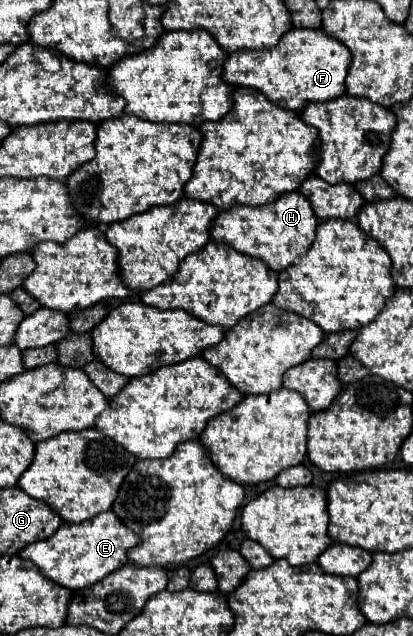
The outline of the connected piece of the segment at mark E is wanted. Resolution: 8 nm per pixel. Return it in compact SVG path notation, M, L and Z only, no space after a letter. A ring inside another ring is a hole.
M102 512L82 524L64 522L50 538L38 540L38 542L26 546L20 552L20 556L24 560L26 558L32 560L40 568L40 572L46 578L54 580L56 584L60 582L64 588L80 590L80 588L96 584L104 576L126 566L128 564L126 554L138 542L140 542L140 536L134 534L130 528L126 528L122 524L122 520L118 516L114 516L114 512Z

